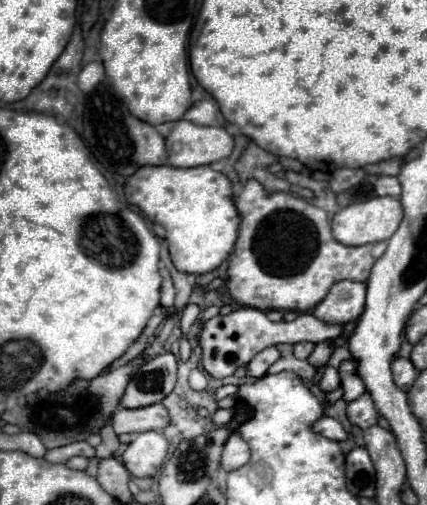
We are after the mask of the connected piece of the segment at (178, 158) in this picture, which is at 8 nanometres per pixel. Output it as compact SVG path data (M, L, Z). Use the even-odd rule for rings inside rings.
M186 119L174 123L172 133L166 137L168 161L172 167L198 167L226 159L234 149L234 137L222 127L202 127Z

